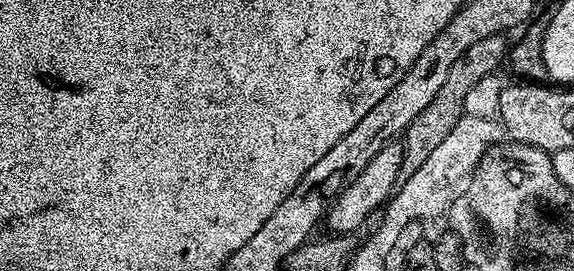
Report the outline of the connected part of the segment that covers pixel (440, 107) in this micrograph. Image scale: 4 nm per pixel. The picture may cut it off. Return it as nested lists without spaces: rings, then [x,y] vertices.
[[[504,35],[486,37],[486,41],[478,41],[478,45],[470,45],[470,49],[462,53],[454,69],[450,69],[450,77],[446,77],[442,89],[438,89],[438,97],[434,97],[434,101],[430,101],[430,105],[426,105],[426,109],[422,109],[418,117],[414,117],[402,136],[405,168],[415,169],[422,166],[430,153],[434,153],[434,149],[438,149],[438,145],[446,141],[446,133],[450,133],[450,129],[454,129],[454,125],[464,115],[464,98],[468,90],[482,77],[501,70],[499,67],[505,62],[510,46],[509,40],[506,40]]]

